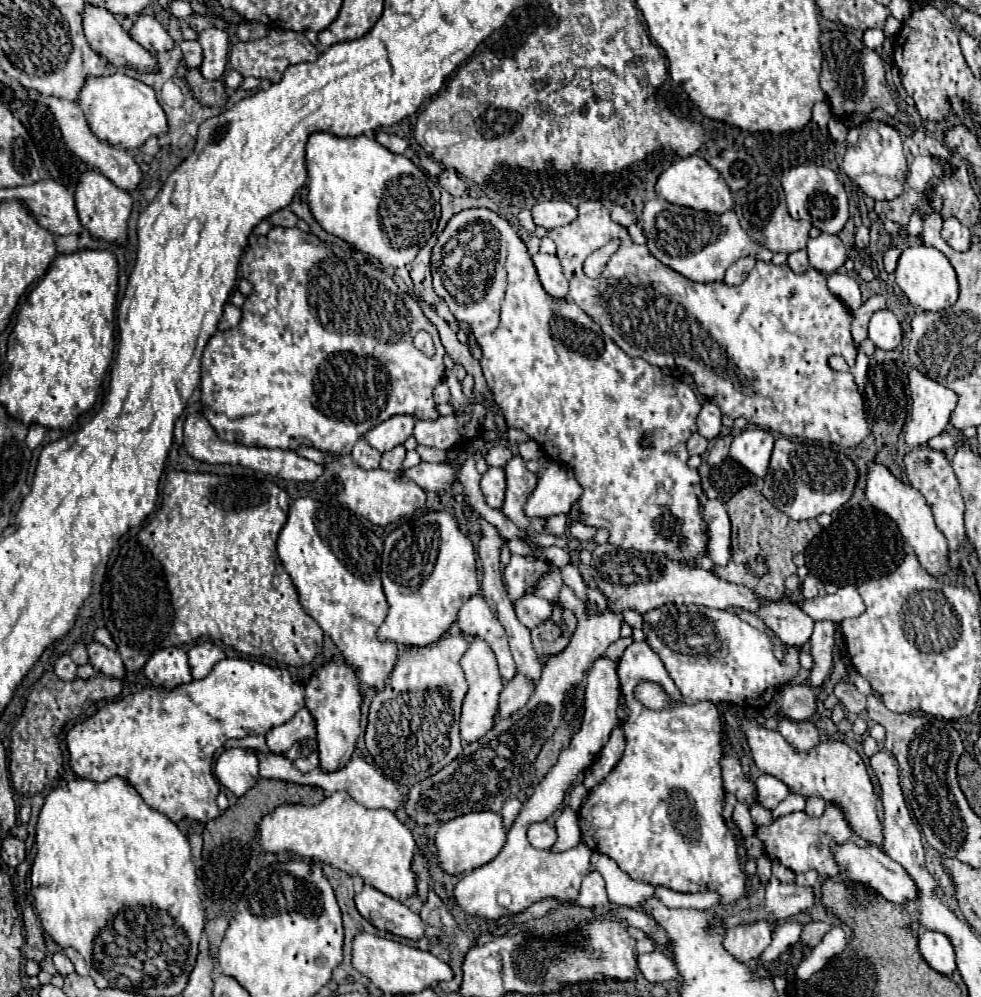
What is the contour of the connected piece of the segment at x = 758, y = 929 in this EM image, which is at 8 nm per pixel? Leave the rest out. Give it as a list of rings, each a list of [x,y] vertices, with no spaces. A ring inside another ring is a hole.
[[[752,923],[750,927],[734,927],[724,935],[724,949],[740,963],[756,959],[772,941],[770,923]]]

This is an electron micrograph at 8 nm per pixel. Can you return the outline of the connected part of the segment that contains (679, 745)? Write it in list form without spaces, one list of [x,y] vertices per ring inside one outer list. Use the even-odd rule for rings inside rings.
[[[646,641],[632,643],[624,651],[618,663],[618,677],[620,677],[620,689],[630,707],[630,715],[624,721],[626,749],[622,761],[598,787],[594,787],[594,791],[588,793],[588,799],[580,807],[578,821],[580,821],[582,841],[592,851],[598,851],[614,859],[618,867],[636,881],[654,887],[662,885],[682,893],[714,891],[720,895],[720,905],[736,903],[744,895],[746,875],[738,861],[734,837],[728,833],[722,819],[722,805],[724,805],[724,787],[720,775],[722,723],[716,705],[710,701],[700,701],[694,707],[686,705],[674,681],[668,677],[662,661],[648,647]],[[642,681],[658,683],[674,705],[662,711],[646,709],[634,697],[634,689]]]

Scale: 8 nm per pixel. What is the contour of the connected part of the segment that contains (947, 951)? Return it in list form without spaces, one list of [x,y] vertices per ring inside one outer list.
[[[924,929],[920,933],[920,953],[926,959],[926,963],[932,969],[936,969],[938,973],[952,975],[952,971],[956,969],[954,947],[952,947],[948,935],[944,935],[944,933]]]

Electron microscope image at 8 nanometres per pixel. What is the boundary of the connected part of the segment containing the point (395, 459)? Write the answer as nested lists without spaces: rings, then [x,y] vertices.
[[[404,445],[394,447],[394,449],[390,449],[390,451],[384,451],[384,453],[382,453],[382,463],[380,463],[380,467],[386,469],[386,471],[398,471],[398,469],[402,469],[404,455],[406,455]]]

